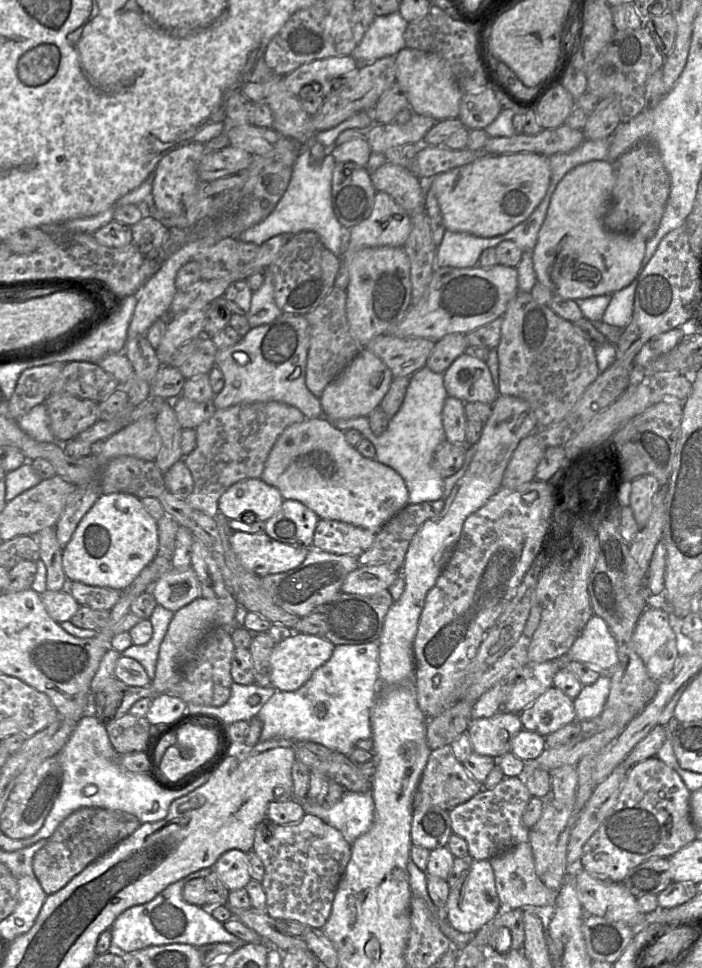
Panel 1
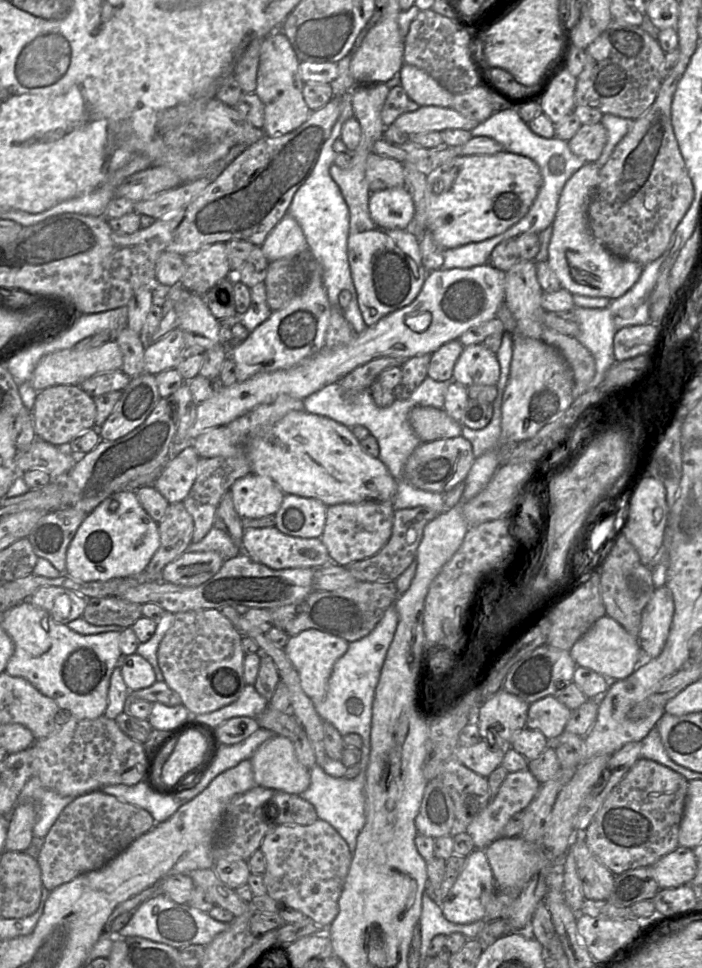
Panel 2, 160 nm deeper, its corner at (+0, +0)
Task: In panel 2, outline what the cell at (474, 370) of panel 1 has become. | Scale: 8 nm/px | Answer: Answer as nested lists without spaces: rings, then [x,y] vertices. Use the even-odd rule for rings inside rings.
[[[482,343],[463,348],[454,368],[452,381],[464,387],[473,385],[496,385],[500,375],[500,366],[496,353]]]

